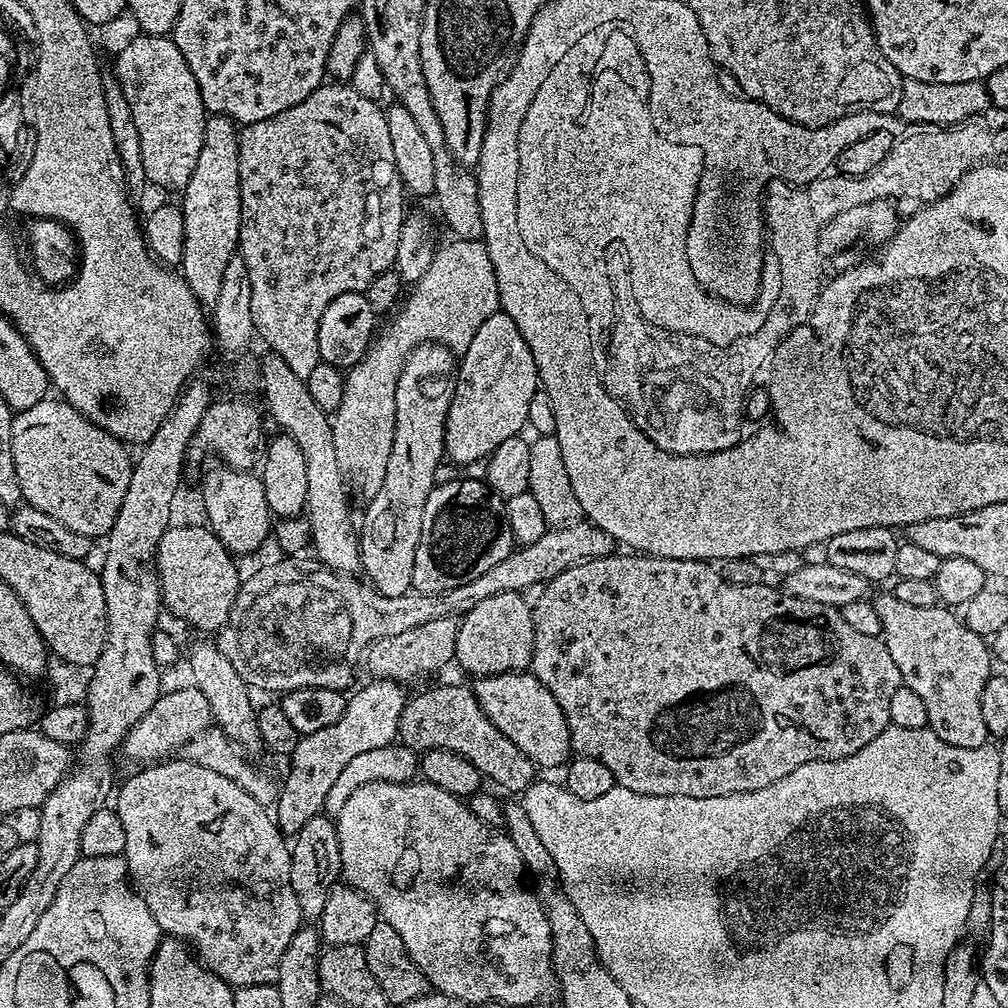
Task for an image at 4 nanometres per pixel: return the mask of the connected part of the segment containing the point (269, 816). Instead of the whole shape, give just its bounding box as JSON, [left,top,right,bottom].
[114,758,302,989]

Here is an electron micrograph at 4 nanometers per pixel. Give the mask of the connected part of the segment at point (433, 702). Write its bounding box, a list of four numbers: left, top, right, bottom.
[399,684,538,794]

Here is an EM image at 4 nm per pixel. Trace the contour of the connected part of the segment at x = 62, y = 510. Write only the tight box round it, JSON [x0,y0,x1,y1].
[10,398,133,538]

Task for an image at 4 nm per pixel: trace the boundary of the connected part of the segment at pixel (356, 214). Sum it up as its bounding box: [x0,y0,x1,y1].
[238,82,406,381]

